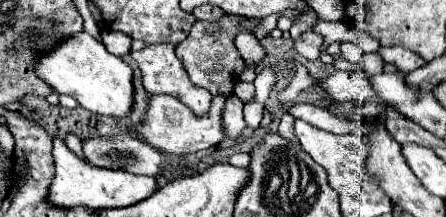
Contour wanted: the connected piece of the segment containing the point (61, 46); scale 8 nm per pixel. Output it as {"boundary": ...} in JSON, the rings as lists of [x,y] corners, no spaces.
{"boundary":[[[87,31],[59,41],[49,51],[37,51],[33,69],[57,95],[71,95],[87,111],[123,117],[131,109],[133,69],[121,57],[111,55],[103,43]]]}

